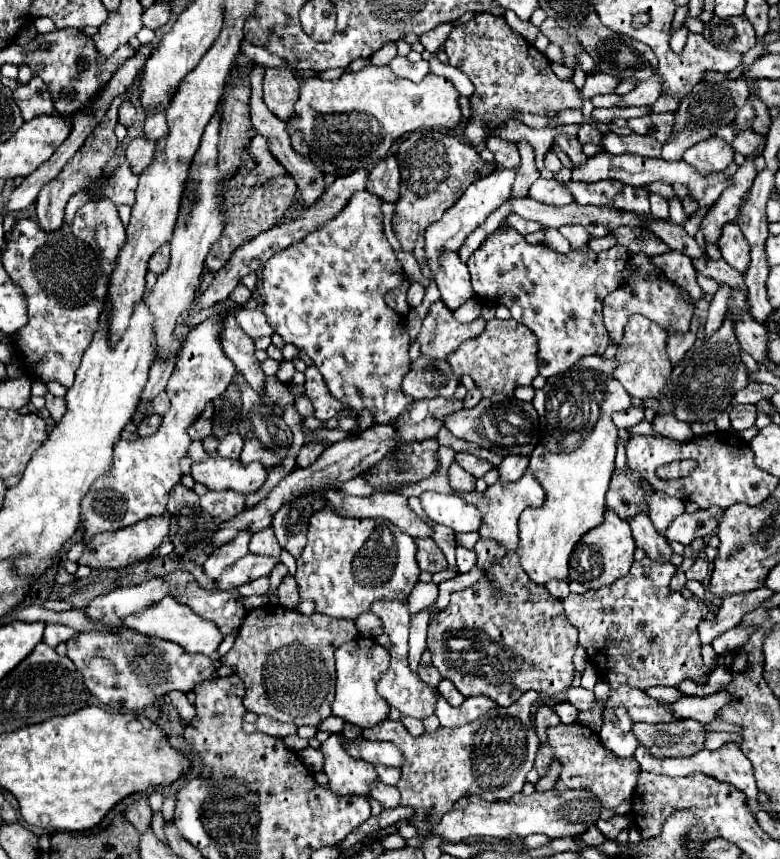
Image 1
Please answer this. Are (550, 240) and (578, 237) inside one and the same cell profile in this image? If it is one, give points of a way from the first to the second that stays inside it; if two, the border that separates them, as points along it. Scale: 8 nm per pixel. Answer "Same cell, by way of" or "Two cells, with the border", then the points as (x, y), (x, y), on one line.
Two cells, with the border (558, 229), (570, 241), (571, 249)

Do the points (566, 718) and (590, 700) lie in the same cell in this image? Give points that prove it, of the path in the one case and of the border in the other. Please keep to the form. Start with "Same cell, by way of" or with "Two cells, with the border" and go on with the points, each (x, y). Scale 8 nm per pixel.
Two cells, with the border (564, 700), (568, 701), (570, 704), (572, 704), (572, 706), (574, 706), (574, 708), (576, 708), (576, 710), (580, 711)

